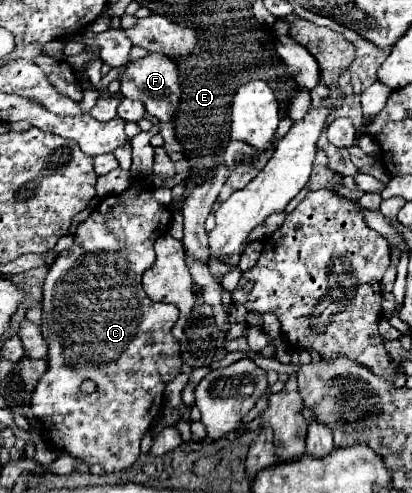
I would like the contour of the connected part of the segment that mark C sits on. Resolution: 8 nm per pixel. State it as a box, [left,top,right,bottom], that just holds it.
[31,180,181,472]

